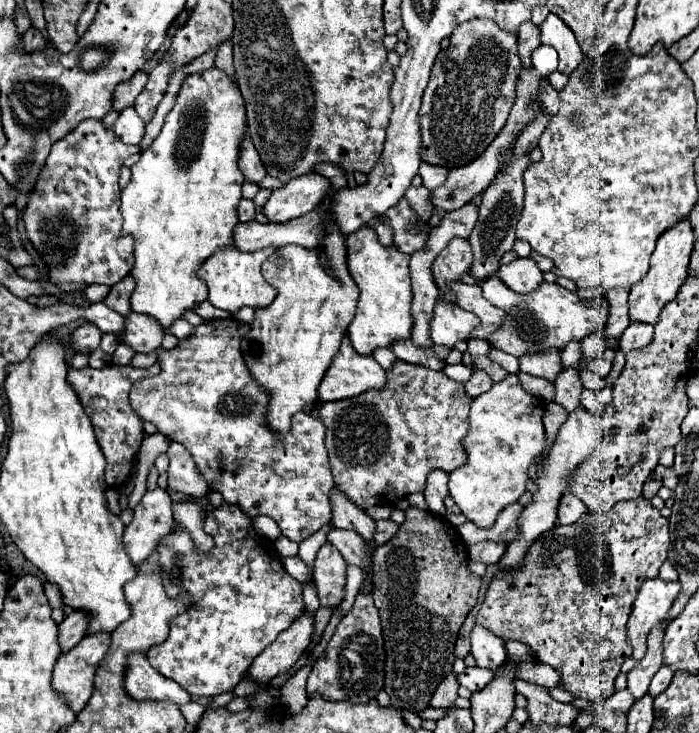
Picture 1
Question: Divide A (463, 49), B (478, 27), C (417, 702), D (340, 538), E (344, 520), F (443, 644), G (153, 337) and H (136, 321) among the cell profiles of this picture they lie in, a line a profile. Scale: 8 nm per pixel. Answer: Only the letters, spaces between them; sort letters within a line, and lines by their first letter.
A B
C F
D
E
G H

